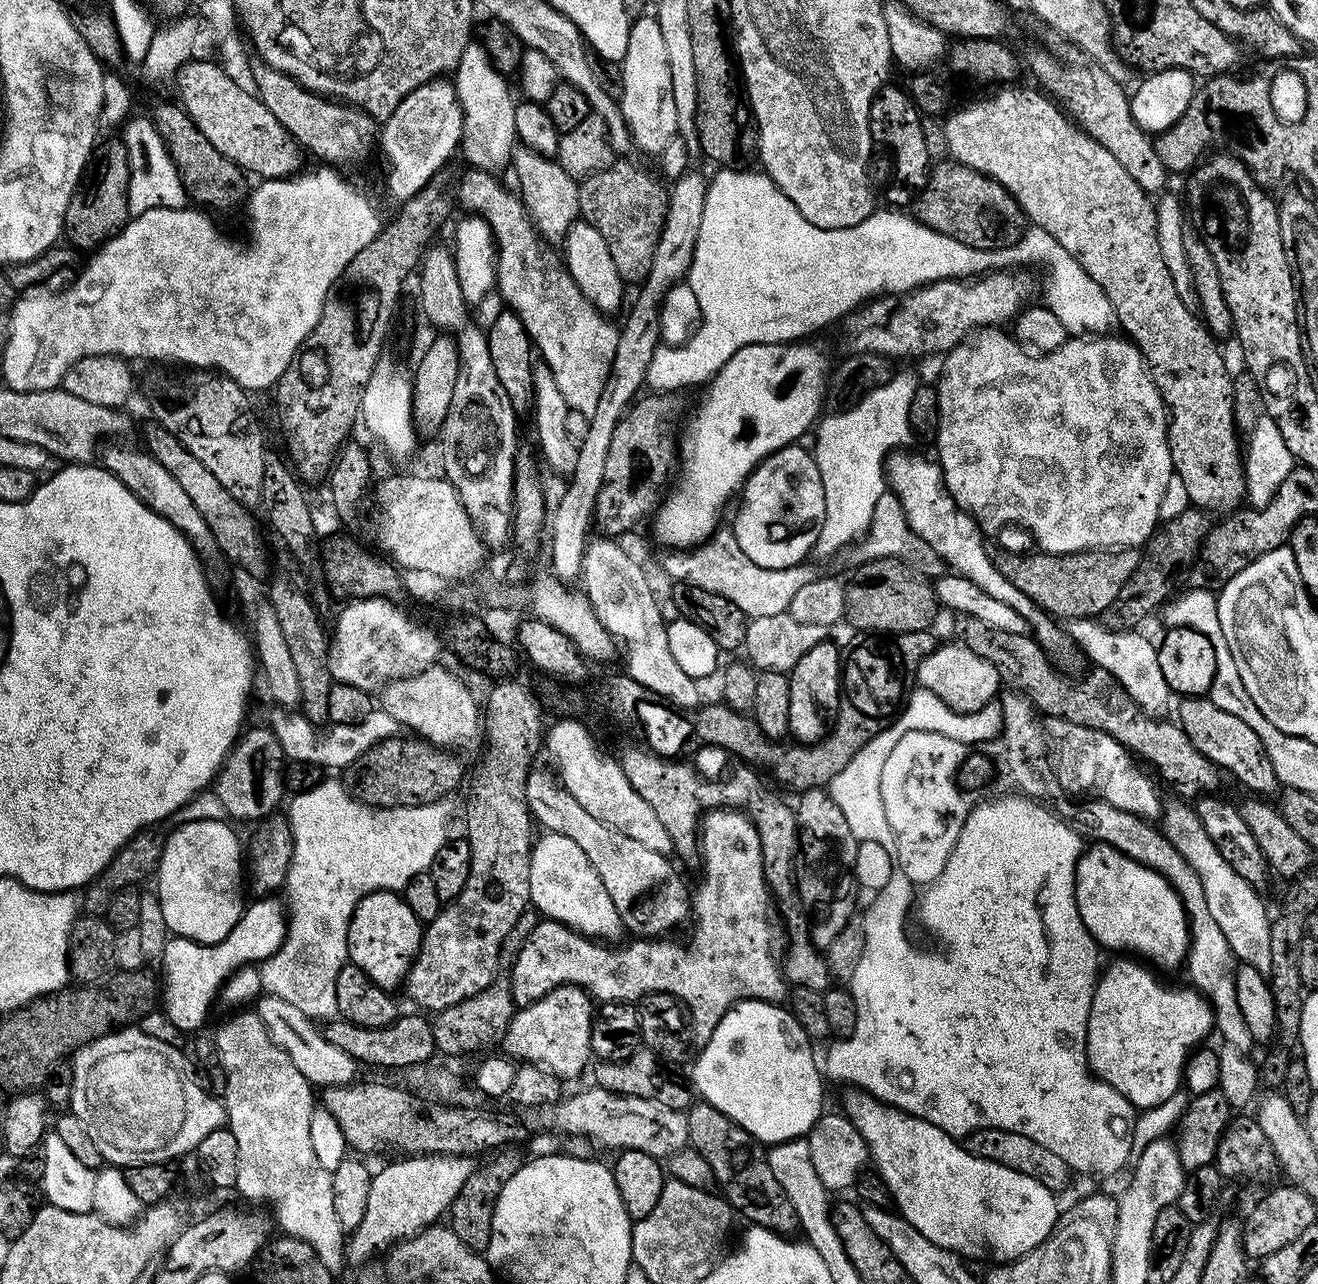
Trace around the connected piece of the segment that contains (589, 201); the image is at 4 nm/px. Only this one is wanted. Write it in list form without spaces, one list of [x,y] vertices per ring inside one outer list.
[[[628,158],[617,159],[606,170],[579,181],[578,206],[580,216],[602,234],[621,278],[626,282],[640,282],[648,275],[658,238],[664,229],[668,192],[646,169],[624,159]]]

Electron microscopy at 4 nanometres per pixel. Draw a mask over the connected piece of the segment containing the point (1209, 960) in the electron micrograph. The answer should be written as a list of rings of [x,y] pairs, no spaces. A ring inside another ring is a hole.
[[[1063,791],[1058,794],[1054,800],[1049,803],[1049,807],[1053,813],[1057,815],[1068,828],[1078,832],[1084,839],[1098,841],[1099,843],[1110,844],[1118,849],[1119,852],[1126,854],[1128,857],[1134,858],[1136,861],[1142,862],[1148,868],[1160,872],[1172,884],[1173,888],[1179,895],[1184,909],[1187,912],[1189,924],[1189,949],[1185,956],[1186,969],[1188,968],[1188,976],[1191,981],[1189,983],[1198,991],[1212,1007],[1213,1025],[1215,1031],[1224,1038],[1223,1043],[1227,1047],[1232,1047],[1240,1053],[1251,1053],[1251,1049],[1256,1046],[1253,1035],[1250,1034],[1250,1028],[1246,1025],[1246,1020],[1242,1015],[1240,1005],[1238,1005],[1238,996],[1236,988],[1236,971],[1239,968],[1239,961],[1235,954],[1230,950],[1229,940],[1226,938],[1218,922],[1211,915],[1210,906],[1207,905],[1206,892],[1202,887],[1200,875],[1189,866],[1184,858],[1178,853],[1178,850],[1168,837],[1150,825],[1147,819],[1138,815],[1130,814],[1129,811],[1118,810],[1117,807],[1110,806],[1105,800],[1094,800],[1091,798],[1085,800],[1077,800],[1075,797],[1069,796],[1069,793]]]

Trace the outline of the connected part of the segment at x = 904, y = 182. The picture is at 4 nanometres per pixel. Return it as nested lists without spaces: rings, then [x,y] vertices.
[[[885,86],[877,90],[870,106],[870,130],[873,141],[877,145],[885,144],[896,163],[896,181],[888,188],[888,200],[892,203],[889,205],[911,205],[916,193],[928,183],[930,157],[926,138],[922,138],[922,113],[903,87]]]

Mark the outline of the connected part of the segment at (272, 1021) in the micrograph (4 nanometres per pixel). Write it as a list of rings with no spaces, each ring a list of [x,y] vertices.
[[[264,994],[259,997],[254,1011],[261,1016],[273,1042],[282,1050],[286,1050],[290,1062],[298,1066],[298,1070],[307,1078],[309,1084],[325,1089],[332,1088],[335,1084],[351,1084],[357,1079],[356,1060],[350,1058],[346,1050],[338,1050],[334,1042],[326,1042],[323,1031],[306,1014],[302,1014],[298,1006],[290,1006],[290,1002],[282,998]]]

